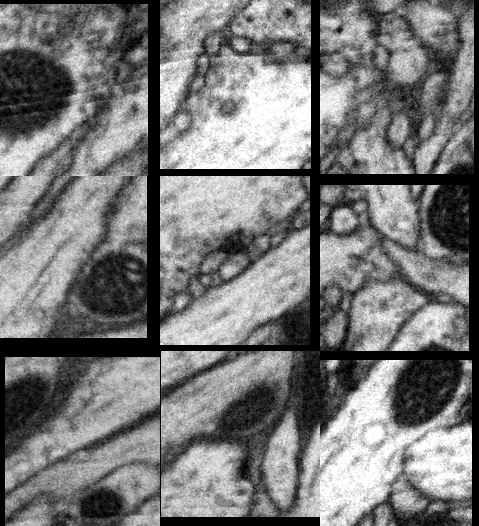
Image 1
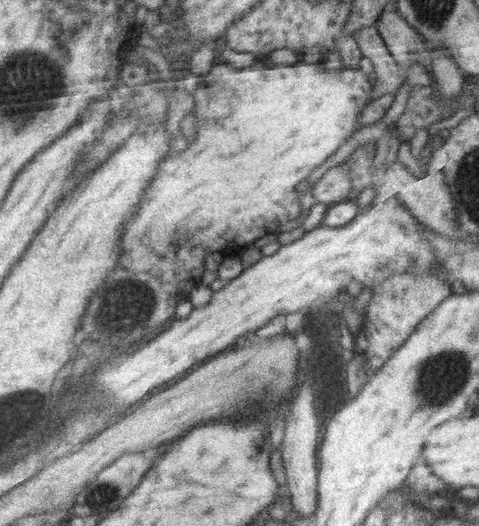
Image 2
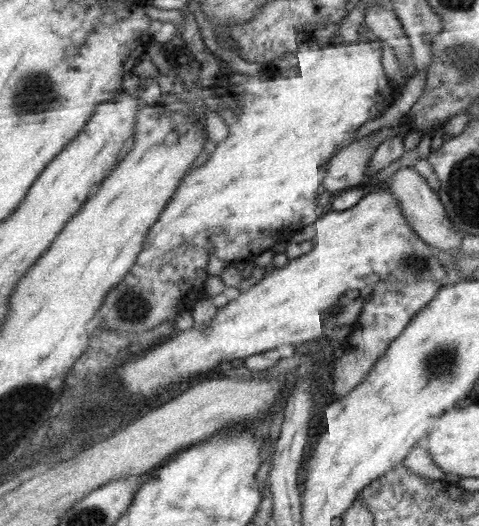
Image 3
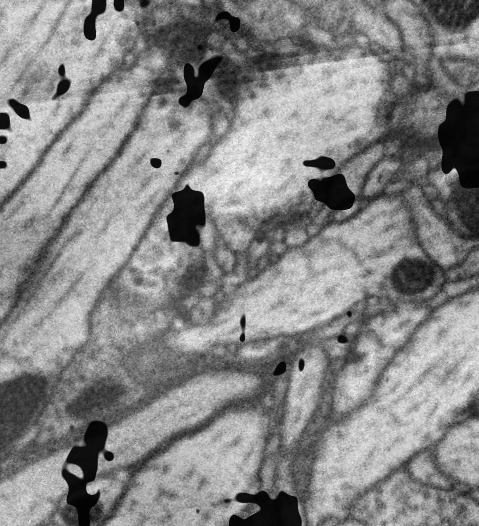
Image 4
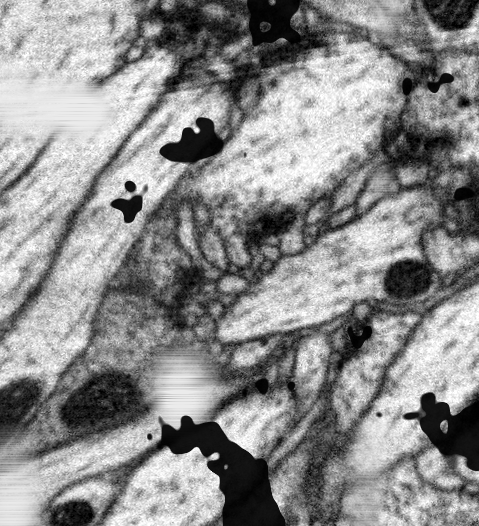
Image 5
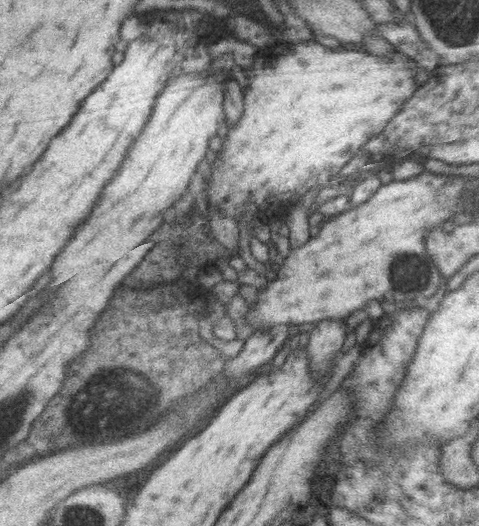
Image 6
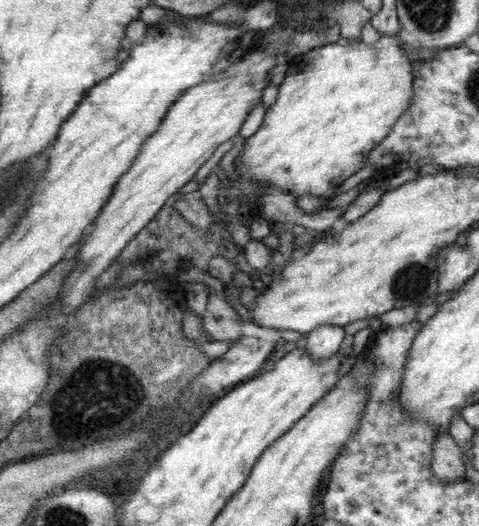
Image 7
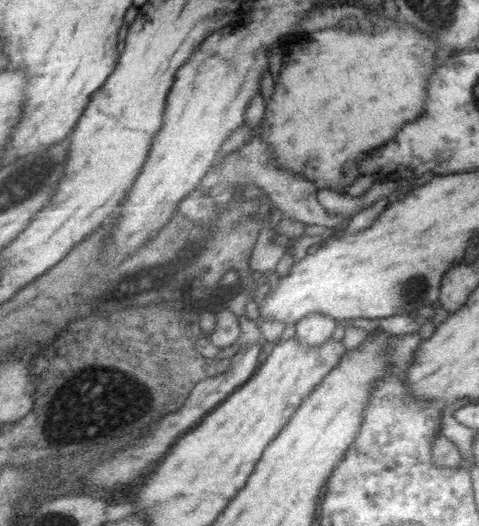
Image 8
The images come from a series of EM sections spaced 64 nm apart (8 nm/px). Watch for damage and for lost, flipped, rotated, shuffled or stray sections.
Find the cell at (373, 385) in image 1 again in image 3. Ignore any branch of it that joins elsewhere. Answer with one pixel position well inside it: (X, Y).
(450, 352)

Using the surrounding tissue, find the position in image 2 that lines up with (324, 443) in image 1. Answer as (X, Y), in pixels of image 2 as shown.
(344, 422)

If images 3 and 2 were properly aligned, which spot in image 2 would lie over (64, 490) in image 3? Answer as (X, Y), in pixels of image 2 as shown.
(77, 472)

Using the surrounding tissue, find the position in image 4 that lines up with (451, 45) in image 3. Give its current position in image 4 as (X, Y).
(452, 57)

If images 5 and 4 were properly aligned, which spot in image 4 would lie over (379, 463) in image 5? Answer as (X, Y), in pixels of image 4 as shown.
(375, 464)

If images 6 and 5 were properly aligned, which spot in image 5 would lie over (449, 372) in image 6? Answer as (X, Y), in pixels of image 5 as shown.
(434, 375)

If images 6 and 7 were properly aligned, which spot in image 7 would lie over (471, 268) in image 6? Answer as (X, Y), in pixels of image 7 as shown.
(475, 274)

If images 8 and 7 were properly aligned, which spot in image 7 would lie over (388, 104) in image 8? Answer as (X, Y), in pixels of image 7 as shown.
(382, 105)

